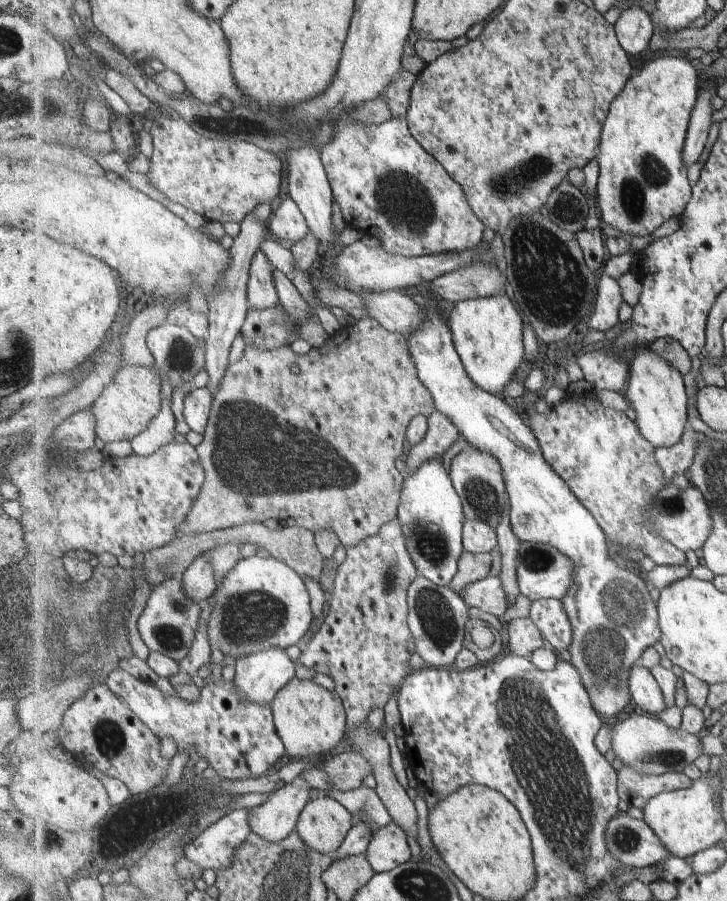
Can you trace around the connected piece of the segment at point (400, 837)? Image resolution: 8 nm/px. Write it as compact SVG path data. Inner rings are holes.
M395 821L376 829L366 855L377 873L384 873L411 860L408 834Z

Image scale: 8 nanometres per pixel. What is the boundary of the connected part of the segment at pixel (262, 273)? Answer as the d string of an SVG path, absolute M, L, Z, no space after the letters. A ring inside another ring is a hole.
M259 249L253 257L248 280L248 300L251 308L265 311L280 302L274 277L274 264Z

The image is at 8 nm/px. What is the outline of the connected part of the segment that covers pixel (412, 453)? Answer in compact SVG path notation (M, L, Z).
M439 411L431 415L428 418L428 431L424 436L424 439L416 445L412 445L411 449L408 452L406 458L406 463L408 466L408 472L405 474L405 477L412 475L424 464L425 461L431 461L433 459L441 459L441 456L459 440L460 430L457 428L457 425L449 418L447 415L440 413Z

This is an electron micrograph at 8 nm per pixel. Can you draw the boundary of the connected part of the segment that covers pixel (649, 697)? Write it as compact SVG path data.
M637 663L630 672L629 688L634 702L647 714L661 714L667 703L664 692L650 669Z

